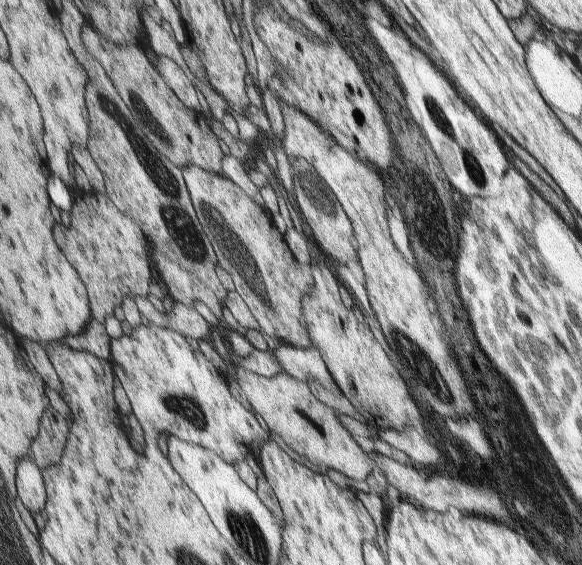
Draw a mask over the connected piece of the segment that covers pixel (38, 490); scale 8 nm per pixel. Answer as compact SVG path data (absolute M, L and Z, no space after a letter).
M30 456L19 463L18 489L20 498L33 513L40 513L47 505L46 475Z

